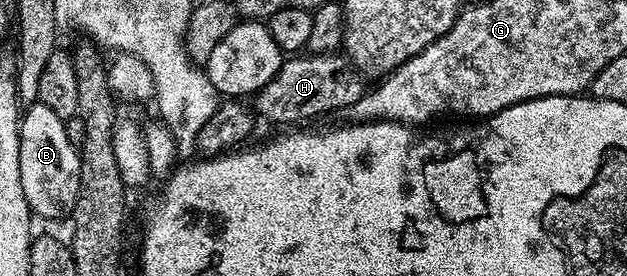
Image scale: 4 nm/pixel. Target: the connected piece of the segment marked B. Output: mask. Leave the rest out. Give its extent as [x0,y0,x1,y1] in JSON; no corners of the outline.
[20,102,80,220]

